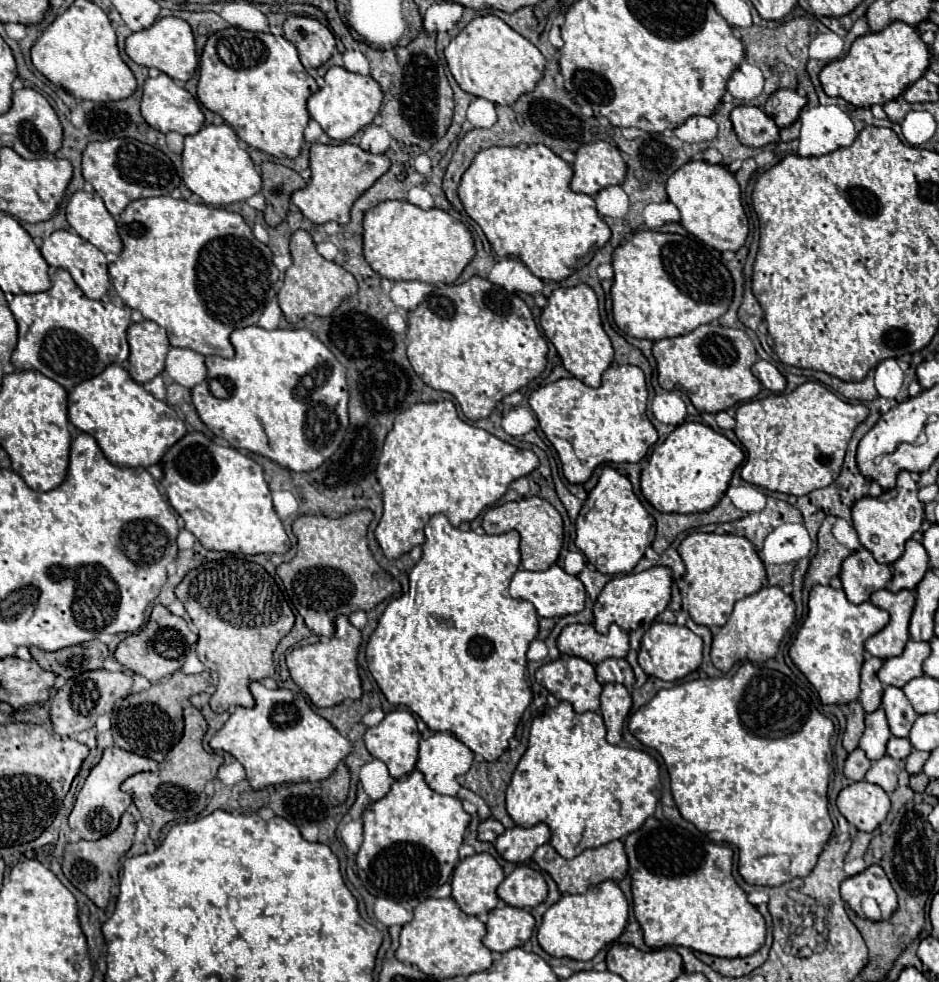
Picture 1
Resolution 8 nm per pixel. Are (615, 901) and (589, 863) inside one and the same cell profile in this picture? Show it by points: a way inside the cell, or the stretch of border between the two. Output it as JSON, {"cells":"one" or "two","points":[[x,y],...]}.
{"cells":"two","points":[[562,894],[583,894],[588,891],[588,888],[590,886],[599,886],[599,883],[602,883],[603,881],[611,880],[618,882]]}

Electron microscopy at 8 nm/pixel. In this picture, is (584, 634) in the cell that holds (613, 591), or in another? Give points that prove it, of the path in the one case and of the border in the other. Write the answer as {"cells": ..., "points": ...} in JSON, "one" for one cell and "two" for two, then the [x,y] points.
{"cells":"two","points":[[593,624],[595,629],[602,634],[607,634],[613,623],[619,625],[623,631],[628,632]]}

